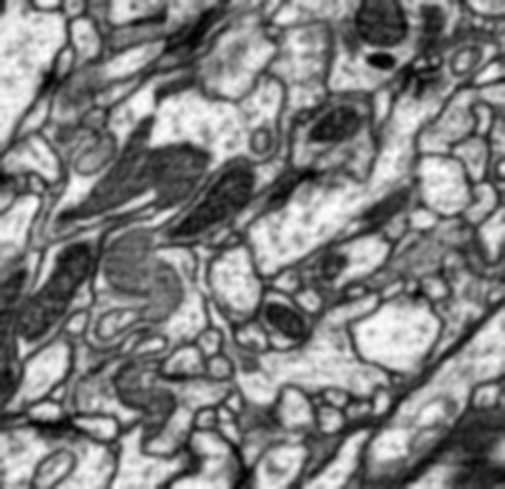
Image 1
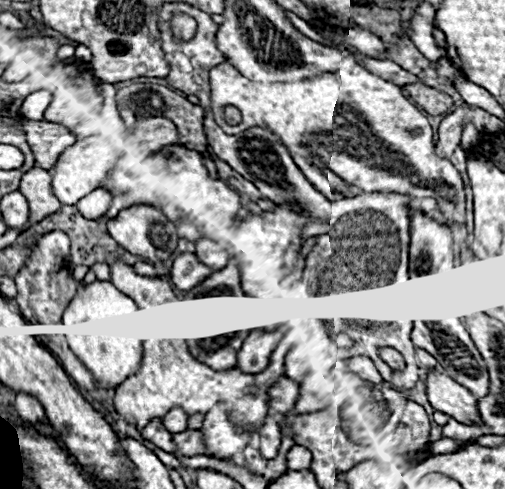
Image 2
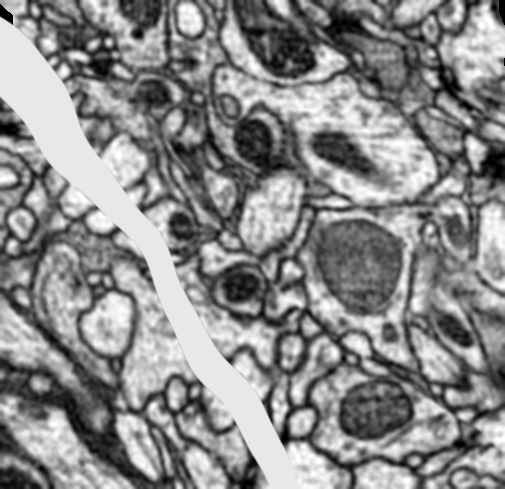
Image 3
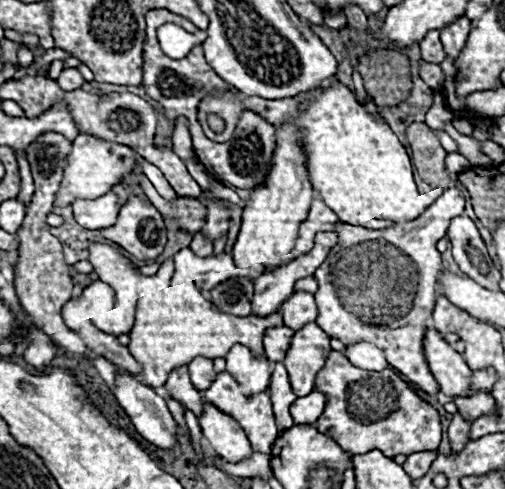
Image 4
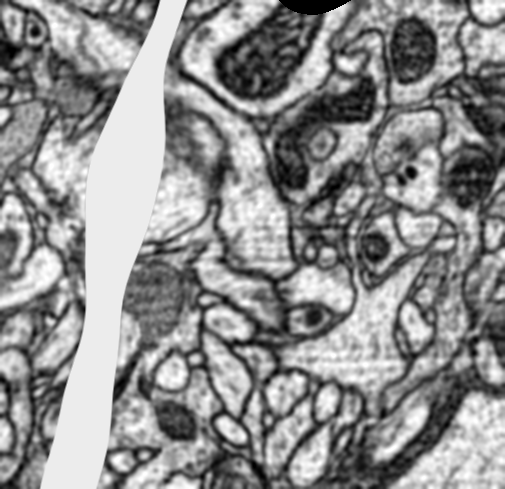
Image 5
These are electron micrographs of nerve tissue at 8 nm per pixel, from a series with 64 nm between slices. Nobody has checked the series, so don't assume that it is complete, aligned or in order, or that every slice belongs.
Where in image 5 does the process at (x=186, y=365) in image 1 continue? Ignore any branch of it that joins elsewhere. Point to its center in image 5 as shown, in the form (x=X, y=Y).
(x=229, y=377)

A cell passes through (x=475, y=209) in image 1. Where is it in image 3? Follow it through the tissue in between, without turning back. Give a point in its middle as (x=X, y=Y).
(x=50, y=219)

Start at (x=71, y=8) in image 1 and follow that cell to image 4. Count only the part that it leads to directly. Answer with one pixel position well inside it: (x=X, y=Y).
(x=432, y=51)

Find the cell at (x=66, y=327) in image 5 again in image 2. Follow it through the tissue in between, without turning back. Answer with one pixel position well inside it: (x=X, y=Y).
(x=447, y=395)

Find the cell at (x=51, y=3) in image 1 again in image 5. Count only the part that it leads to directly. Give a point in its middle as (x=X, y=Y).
(x=12, y=17)

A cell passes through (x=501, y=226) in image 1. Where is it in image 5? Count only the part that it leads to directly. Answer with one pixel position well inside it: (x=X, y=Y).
(x=494, y=230)

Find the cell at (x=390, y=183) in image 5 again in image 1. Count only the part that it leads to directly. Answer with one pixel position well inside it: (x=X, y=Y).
(x=443, y=182)

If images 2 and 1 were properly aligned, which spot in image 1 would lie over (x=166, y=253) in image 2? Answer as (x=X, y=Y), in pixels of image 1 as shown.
(x=326, y=280)

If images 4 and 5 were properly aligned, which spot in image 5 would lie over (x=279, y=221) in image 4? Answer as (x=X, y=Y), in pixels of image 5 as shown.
(x=246, y=240)

